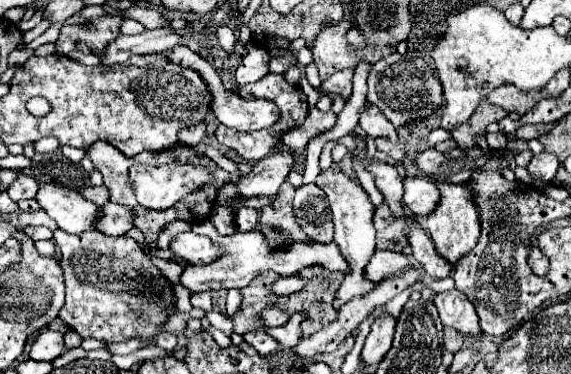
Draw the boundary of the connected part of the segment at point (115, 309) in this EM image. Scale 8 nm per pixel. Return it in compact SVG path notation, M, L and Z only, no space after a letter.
M96 229L68 235L54 231L60 247L60 265L64 269L66 301L58 317L82 339L92 337L106 343L126 341L130 337L152 337L160 331L174 309L172 289L158 267L144 255L140 245L128 237L110 237Z

